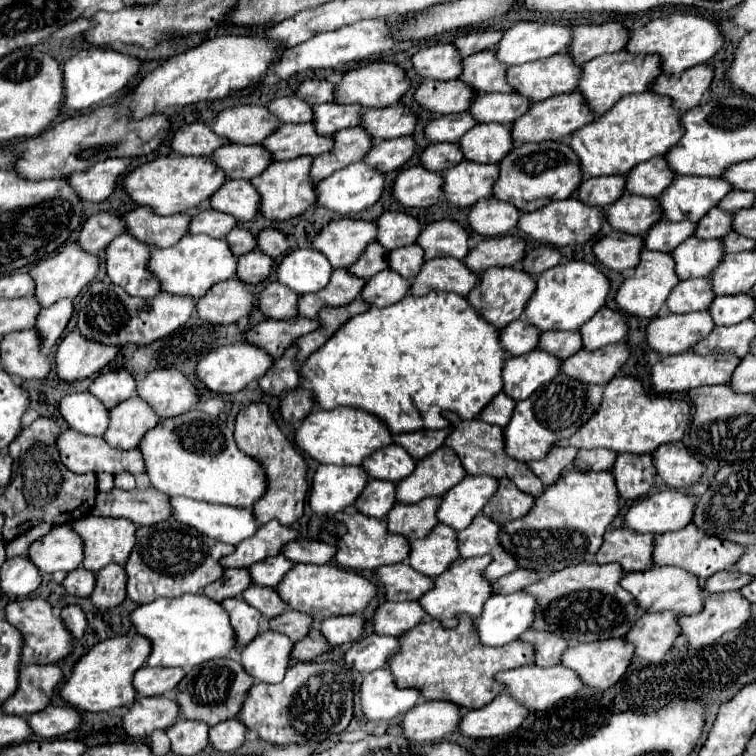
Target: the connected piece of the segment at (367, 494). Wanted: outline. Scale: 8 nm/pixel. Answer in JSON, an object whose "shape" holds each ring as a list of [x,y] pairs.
{"shape":[[[369,479],[363,495],[355,501],[355,509],[363,515],[385,519],[395,505],[395,483],[385,479]]]}

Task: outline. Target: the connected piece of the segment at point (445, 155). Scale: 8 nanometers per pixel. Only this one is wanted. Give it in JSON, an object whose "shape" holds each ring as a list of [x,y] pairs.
{"shape":[[[435,143],[429,145],[421,155],[421,165],[433,171],[447,171],[449,167],[463,161],[463,151],[457,143]]]}

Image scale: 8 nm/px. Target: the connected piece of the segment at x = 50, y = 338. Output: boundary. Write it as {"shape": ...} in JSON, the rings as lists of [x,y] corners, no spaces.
{"shape":[[[61,299],[39,313],[35,329],[43,339],[43,353],[51,355],[55,351],[71,315],[73,315],[73,299]]]}

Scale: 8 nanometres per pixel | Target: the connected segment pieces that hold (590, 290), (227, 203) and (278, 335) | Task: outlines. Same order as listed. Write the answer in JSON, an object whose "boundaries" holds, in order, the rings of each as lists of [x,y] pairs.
{"boundaries":[[[[569,261],[547,269],[539,275],[537,291],[525,307],[527,321],[541,331],[575,331],[581,329],[603,305],[609,295],[609,279],[599,267],[585,261]]],[[[229,179],[213,197],[211,205],[217,211],[231,213],[239,221],[251,221],[259,215],[261,195],[249,179]]],[[[293,317],[291,321],[267,319],[247,333],[249,343],[267,349],[273,357],[281,357],[289,345],[305,335],[305,317]]]]}

